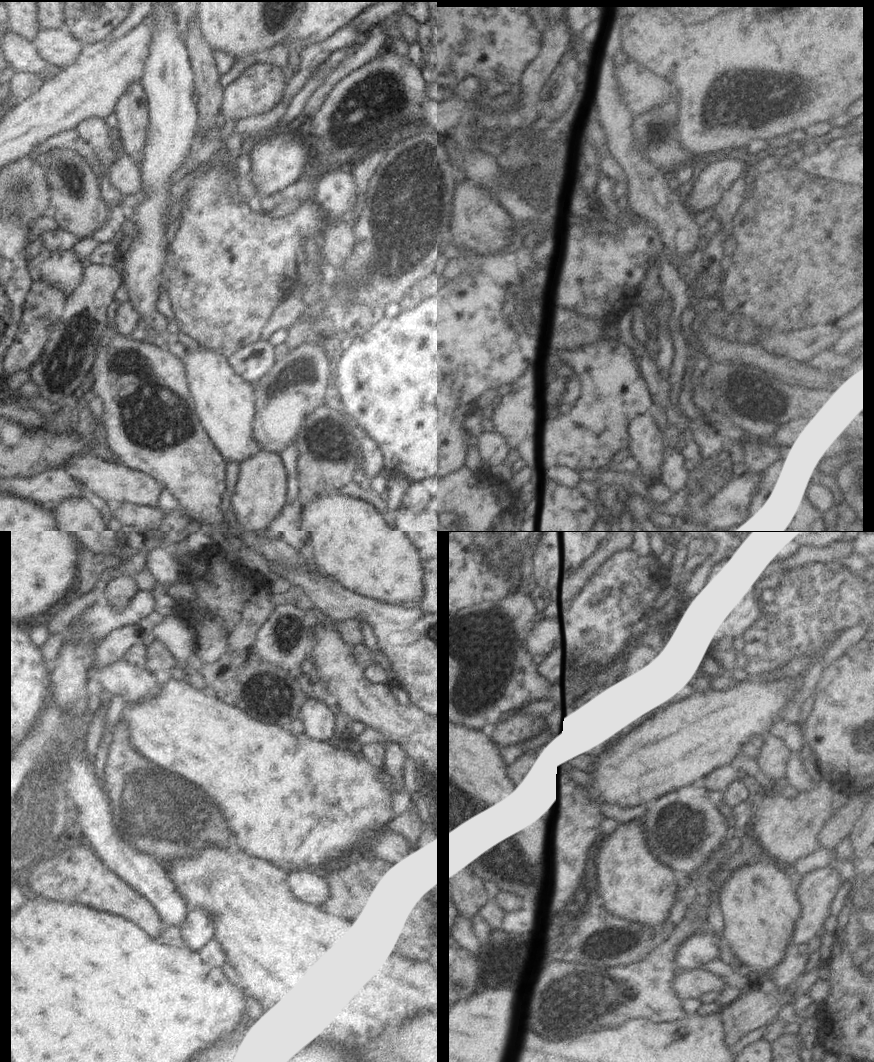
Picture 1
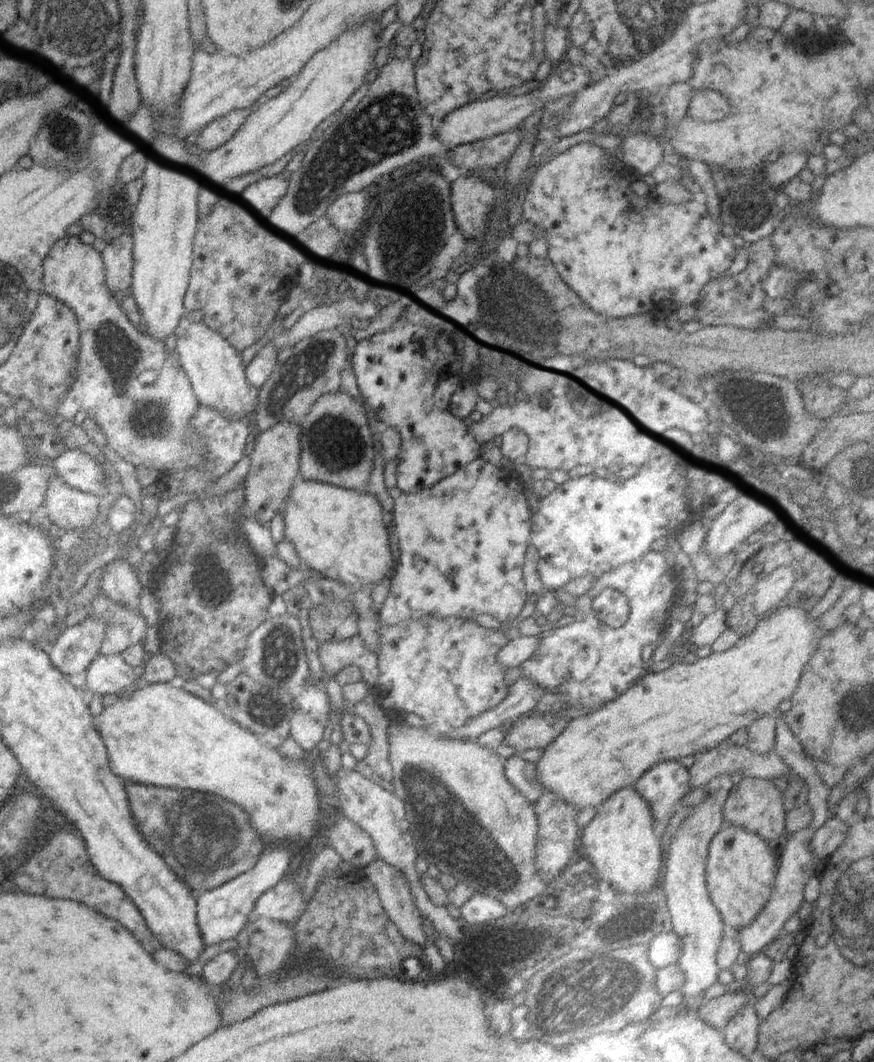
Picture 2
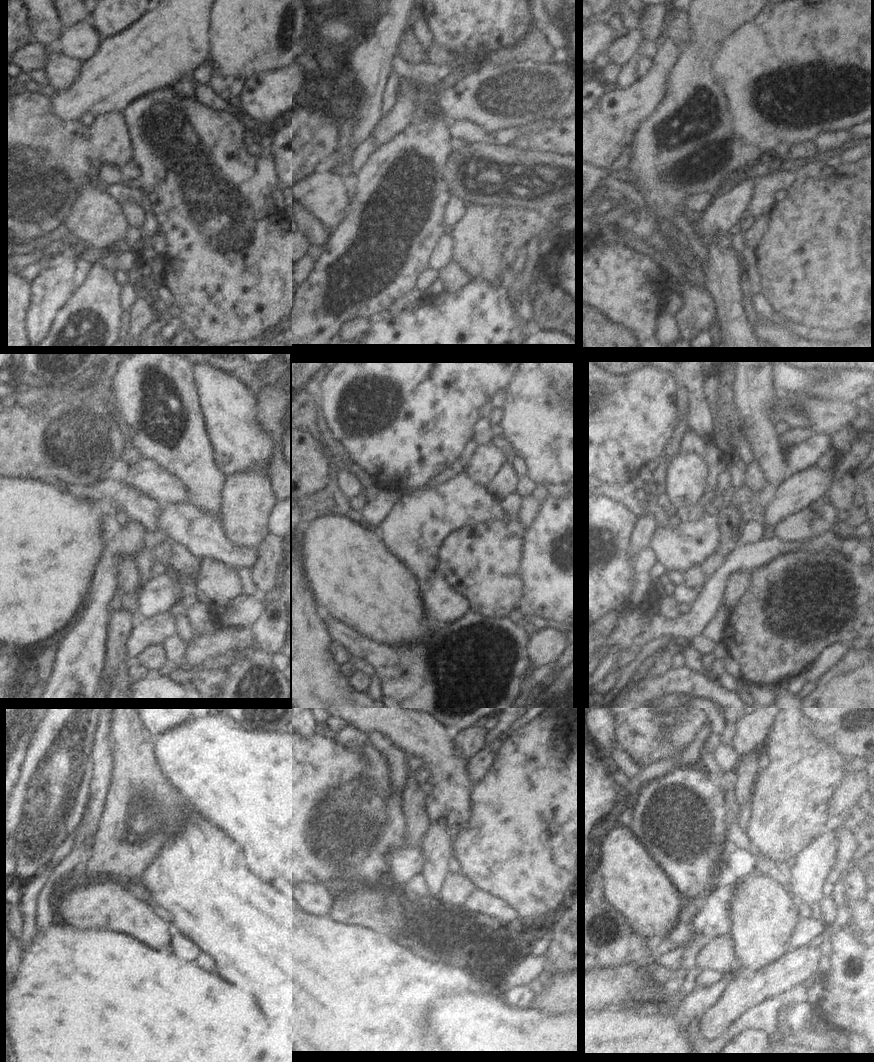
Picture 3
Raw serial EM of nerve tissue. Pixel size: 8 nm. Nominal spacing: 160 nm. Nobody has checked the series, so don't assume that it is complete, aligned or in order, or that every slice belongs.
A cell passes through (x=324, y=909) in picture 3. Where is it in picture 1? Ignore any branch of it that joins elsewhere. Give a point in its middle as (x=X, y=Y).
(x=310, y=887)

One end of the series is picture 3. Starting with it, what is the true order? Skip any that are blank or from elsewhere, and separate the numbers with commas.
3, 1, 2

